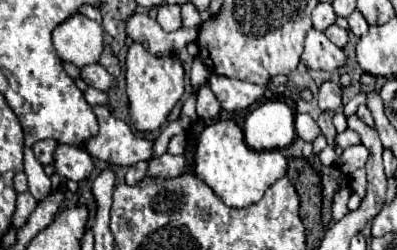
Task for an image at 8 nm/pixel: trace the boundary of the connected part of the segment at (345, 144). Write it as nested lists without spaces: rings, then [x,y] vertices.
[[[345,130],[345,132],[341,132],[341,134],[337,134],[335,136],[335,148],[339,146],[339,148],[349,148],[349,146],[355,146],[359,142],[359,134],[357,132],[353,132],[353,130]]]

